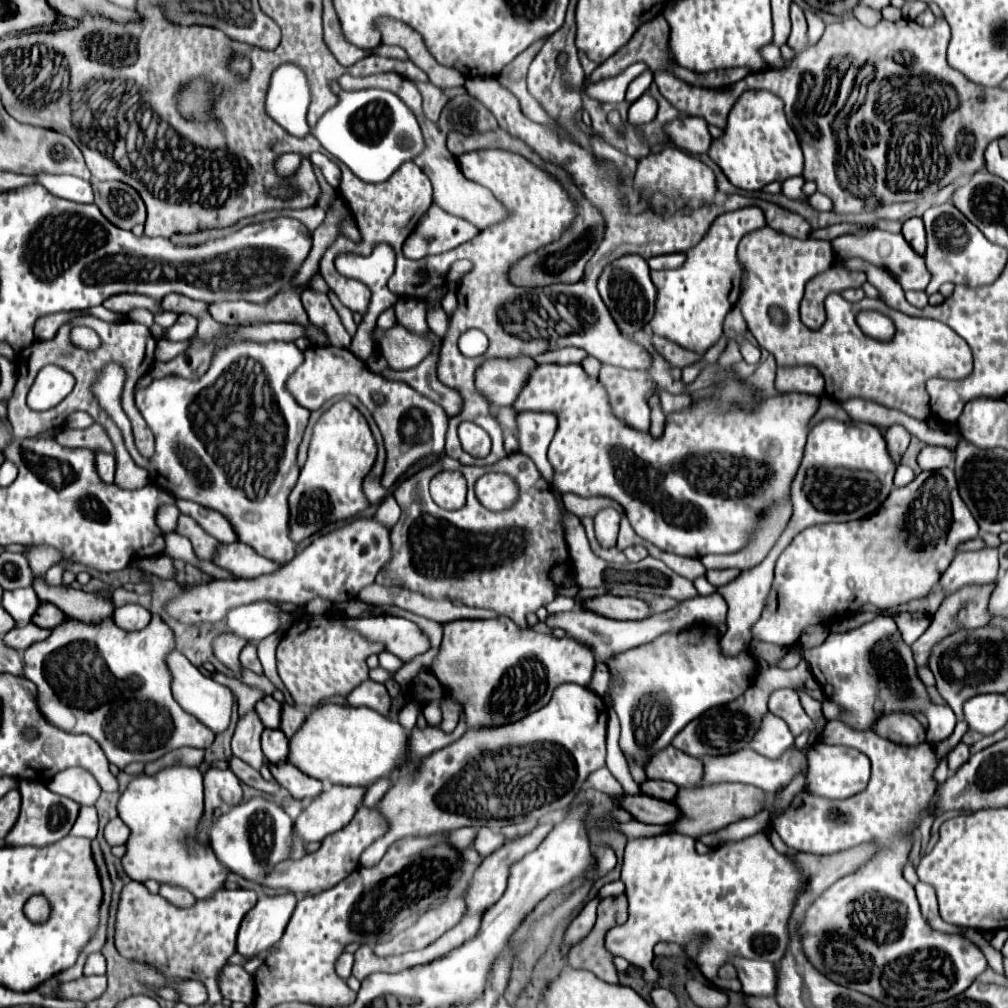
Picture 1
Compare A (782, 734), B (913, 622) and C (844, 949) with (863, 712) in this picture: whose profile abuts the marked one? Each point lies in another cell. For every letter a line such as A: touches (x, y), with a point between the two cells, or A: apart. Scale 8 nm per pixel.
A: apart
B: touches (899, 630)
C: touches (852, 727)

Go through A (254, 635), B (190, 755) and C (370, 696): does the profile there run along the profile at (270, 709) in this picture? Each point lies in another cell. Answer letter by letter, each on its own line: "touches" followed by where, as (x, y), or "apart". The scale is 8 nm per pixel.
A: apart
B: apart
C: apart

